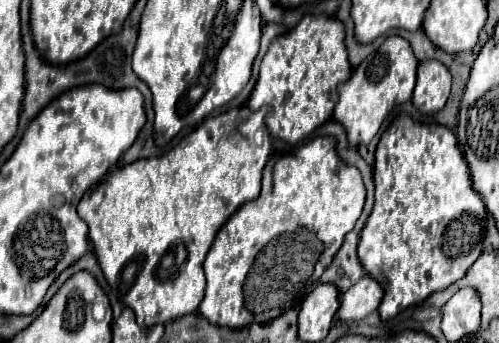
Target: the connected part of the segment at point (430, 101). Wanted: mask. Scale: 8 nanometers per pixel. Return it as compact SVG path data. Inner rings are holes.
M438 60L418 64L418 80L412 102L422 114L434 114L444 108L450 96L450 72Z

